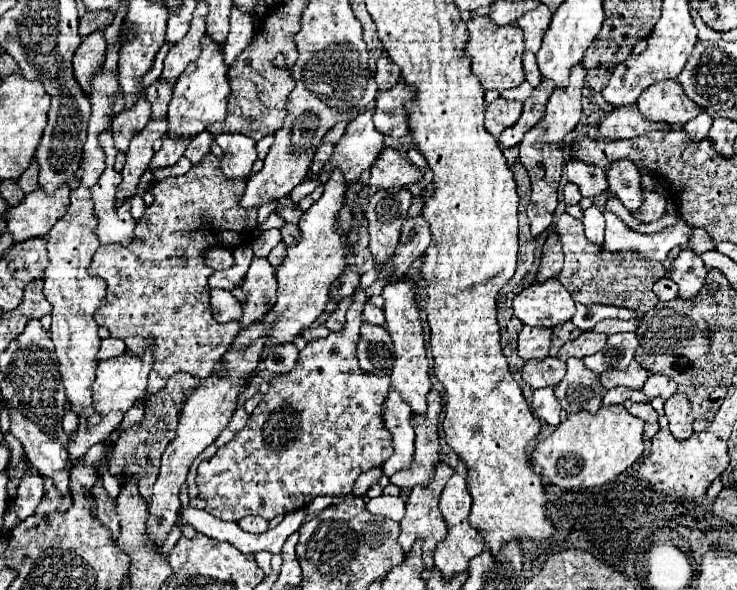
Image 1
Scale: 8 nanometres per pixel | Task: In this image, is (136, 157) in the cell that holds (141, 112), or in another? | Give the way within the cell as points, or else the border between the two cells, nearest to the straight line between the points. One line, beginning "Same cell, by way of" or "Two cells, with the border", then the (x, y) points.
Two cells, with the border (126, 155), (133, 136), (143, 130), (149, 123), (149, 120), (152, 119)

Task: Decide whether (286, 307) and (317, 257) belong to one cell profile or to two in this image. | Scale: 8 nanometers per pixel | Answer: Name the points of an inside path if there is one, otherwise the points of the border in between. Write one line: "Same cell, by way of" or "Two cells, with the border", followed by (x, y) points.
Same cell, by way of (306, 284)

